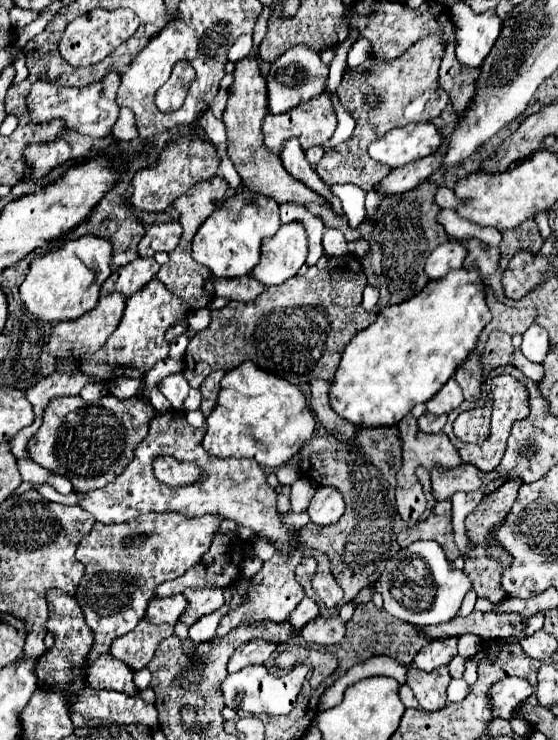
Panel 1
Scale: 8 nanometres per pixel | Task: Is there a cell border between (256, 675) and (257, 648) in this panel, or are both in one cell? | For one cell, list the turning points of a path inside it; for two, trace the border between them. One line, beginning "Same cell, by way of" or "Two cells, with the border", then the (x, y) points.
Two cells, with the border (229, 674), (241, 671), (242, 669), (245, 669), (246, 667), (255, 664), (264, 664)

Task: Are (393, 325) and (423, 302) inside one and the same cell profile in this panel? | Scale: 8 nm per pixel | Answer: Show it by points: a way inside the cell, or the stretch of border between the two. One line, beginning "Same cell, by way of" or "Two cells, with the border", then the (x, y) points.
Same cell, by way of (408, 314)

